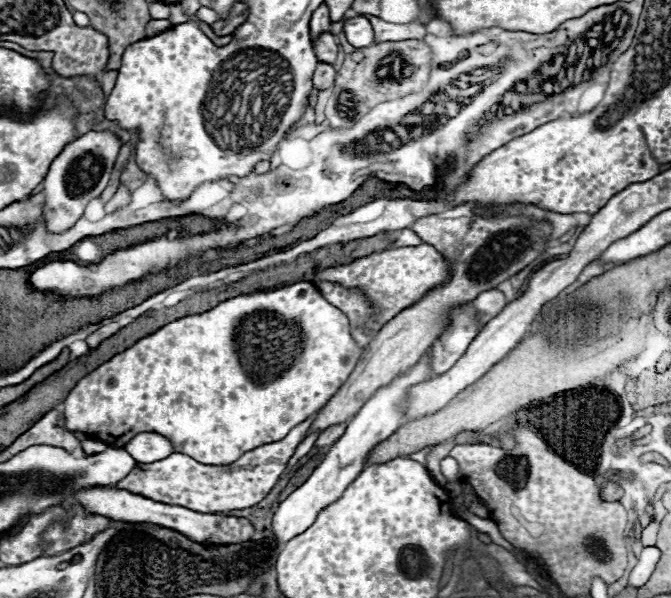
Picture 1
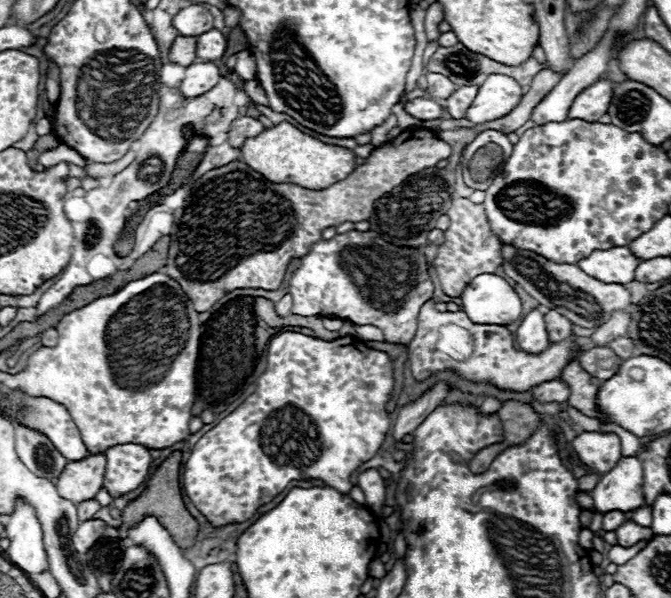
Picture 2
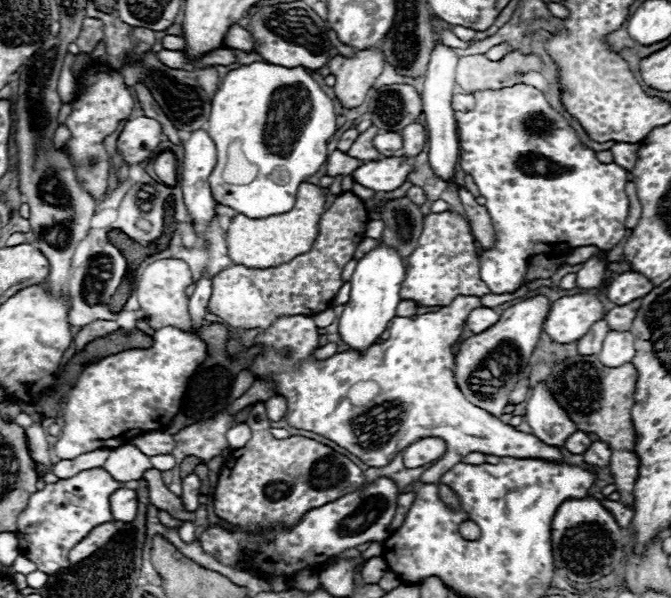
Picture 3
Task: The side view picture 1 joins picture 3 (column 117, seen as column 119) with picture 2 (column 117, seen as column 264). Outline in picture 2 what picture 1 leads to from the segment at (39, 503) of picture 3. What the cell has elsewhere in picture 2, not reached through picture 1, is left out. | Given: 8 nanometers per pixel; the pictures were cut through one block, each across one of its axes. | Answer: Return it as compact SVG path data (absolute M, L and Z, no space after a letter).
M116 444L106 450L104 488L112 498L136 490L150 472L150 450L142 444Z

